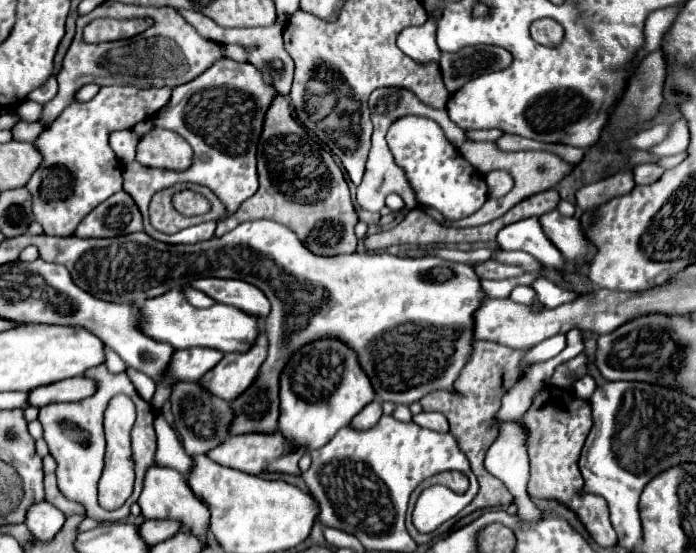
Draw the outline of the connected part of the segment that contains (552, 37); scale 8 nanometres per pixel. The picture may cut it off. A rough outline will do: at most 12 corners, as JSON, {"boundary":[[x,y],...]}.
{"boundary":[[544,18],[532,26],[532,36],[544,46],[558,46],[564,28]]}

